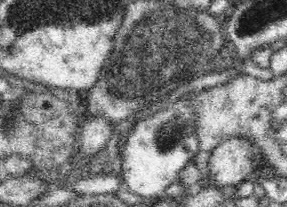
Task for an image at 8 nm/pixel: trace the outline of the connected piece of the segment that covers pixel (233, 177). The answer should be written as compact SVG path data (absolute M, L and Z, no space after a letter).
M230 136L224 140L215 149L209 151L209 159L207 159L207 178L208 184L202 185L203 188L237 188L241 183L251 180L255 176L255 162L258 163L259 155L255 152L256 146L253 146L251 140L243 138L243 136Z

